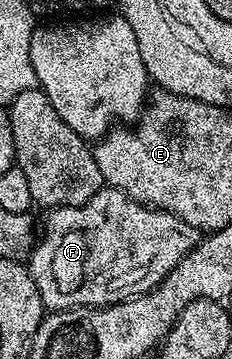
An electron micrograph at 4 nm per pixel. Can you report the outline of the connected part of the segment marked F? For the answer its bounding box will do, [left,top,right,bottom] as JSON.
[26,185,202,311]

